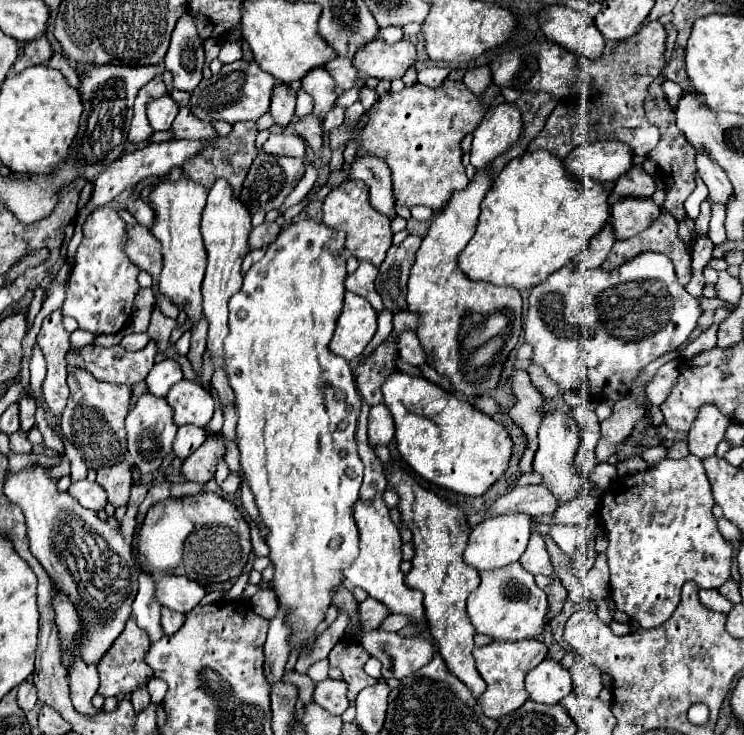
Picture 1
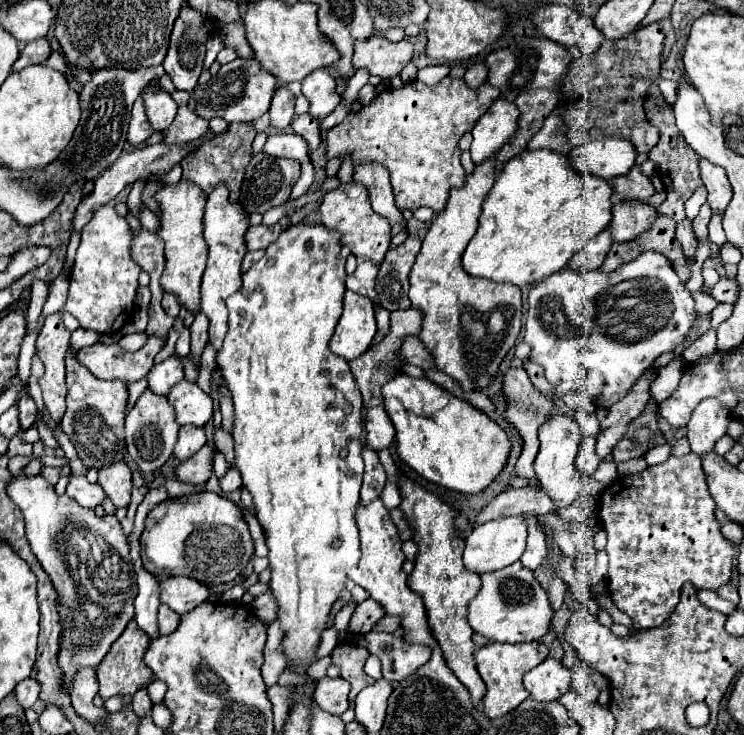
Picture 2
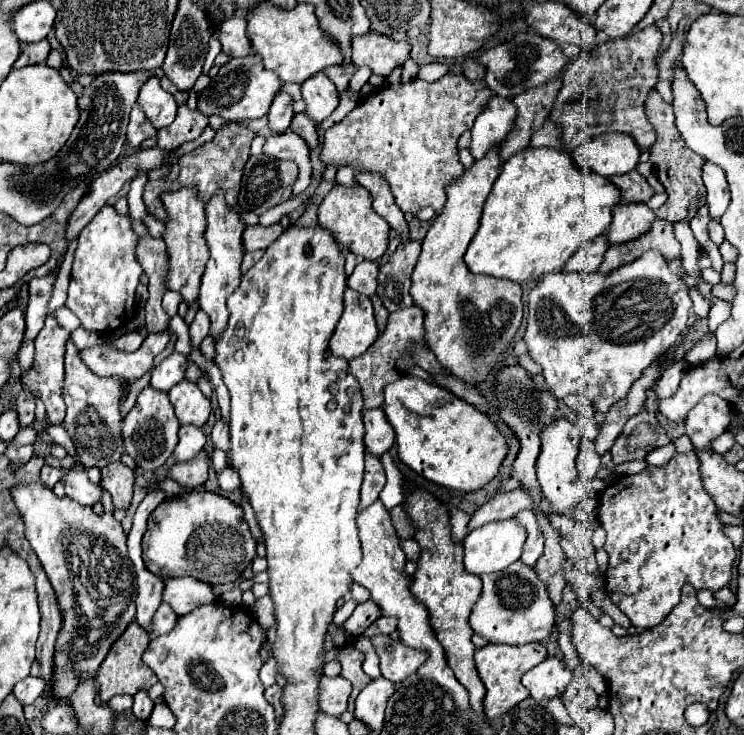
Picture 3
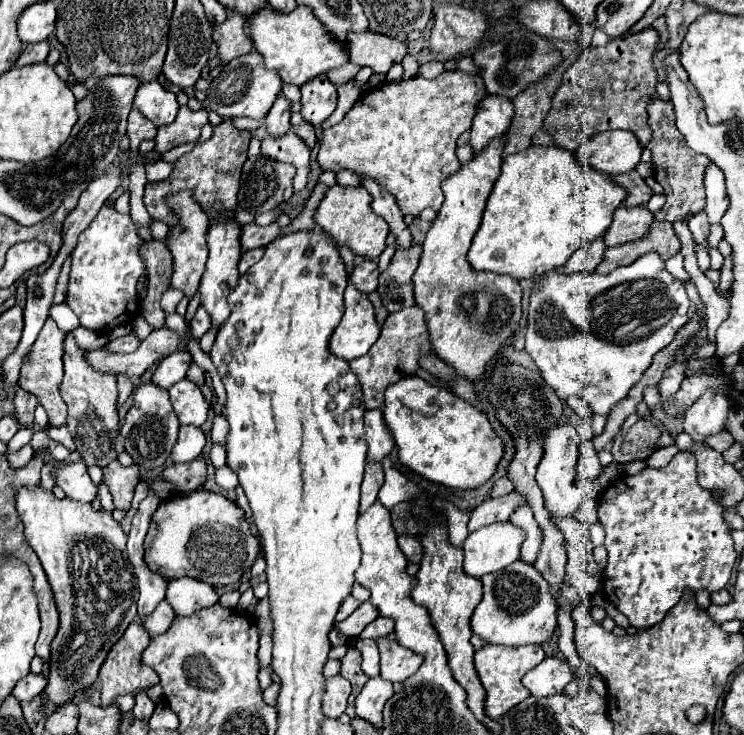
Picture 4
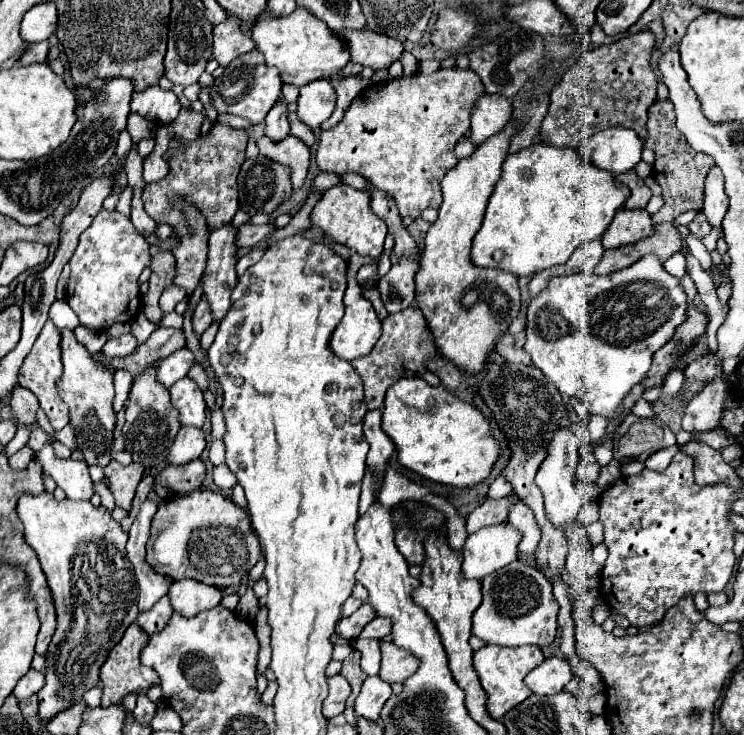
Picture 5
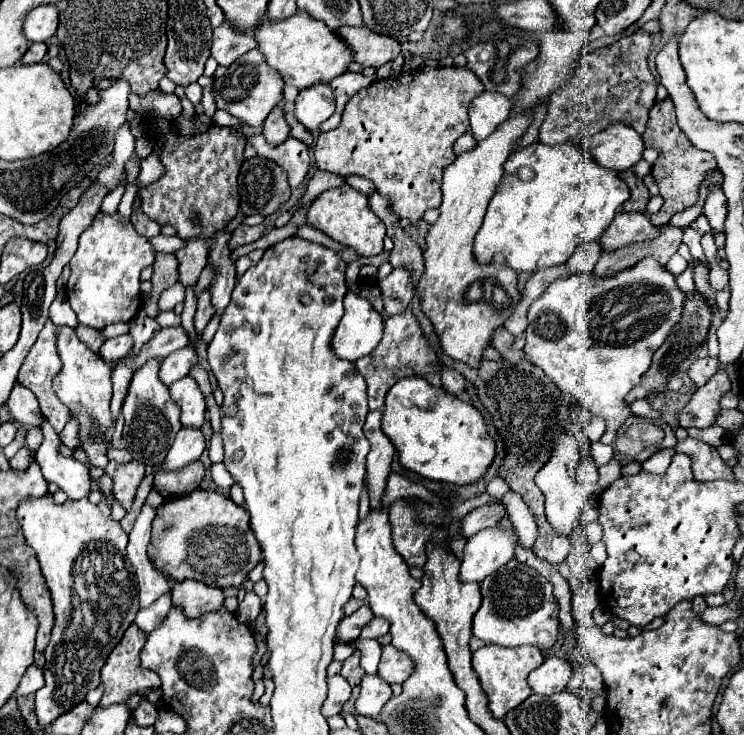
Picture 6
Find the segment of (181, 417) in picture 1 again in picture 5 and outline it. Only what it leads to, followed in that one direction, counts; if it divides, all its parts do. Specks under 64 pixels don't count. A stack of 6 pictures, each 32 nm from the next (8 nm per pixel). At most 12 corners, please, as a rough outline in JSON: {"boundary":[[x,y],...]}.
{"boundary":[[192,378],[170,386],[184,426],[200,428],[206,418],[202,390]]}

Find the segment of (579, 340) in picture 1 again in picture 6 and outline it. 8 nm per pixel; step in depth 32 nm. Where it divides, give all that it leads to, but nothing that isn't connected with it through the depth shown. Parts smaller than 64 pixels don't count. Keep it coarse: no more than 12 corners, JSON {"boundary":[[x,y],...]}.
{"boundary":[[652,258],[552,282],[524,352],[606,420],[678,322]]}

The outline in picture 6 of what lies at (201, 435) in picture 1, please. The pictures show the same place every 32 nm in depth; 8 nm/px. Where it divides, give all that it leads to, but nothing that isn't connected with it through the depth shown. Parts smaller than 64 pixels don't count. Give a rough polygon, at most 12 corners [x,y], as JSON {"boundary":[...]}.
{"boundary":[[180,428],[158,470],[180,470],[200,458],[204,434]]}

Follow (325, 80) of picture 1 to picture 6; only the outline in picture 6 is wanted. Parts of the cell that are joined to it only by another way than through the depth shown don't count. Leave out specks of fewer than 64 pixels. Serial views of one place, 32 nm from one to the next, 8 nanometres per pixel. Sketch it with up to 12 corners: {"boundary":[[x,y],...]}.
{"boundary":[[328,84],[300,90],[294,116],[312,134],[334,112]]}

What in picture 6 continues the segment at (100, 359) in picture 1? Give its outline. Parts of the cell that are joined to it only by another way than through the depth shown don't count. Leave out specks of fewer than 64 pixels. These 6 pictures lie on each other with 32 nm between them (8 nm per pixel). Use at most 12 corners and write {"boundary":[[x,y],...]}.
{"boundary":[[182,326],[162,328],[140,352],[134,370],[190,346]]}

